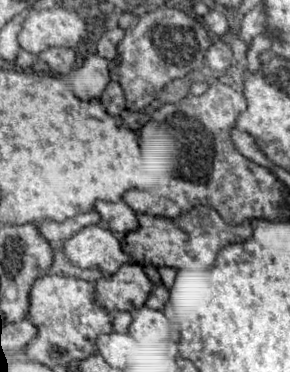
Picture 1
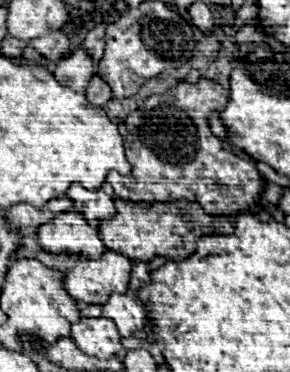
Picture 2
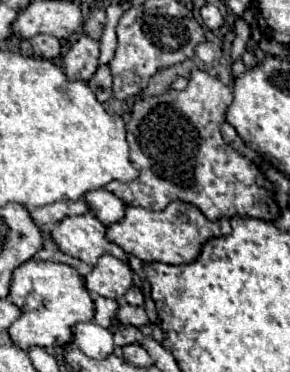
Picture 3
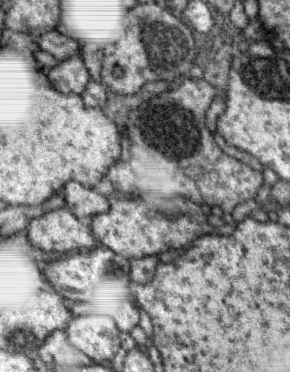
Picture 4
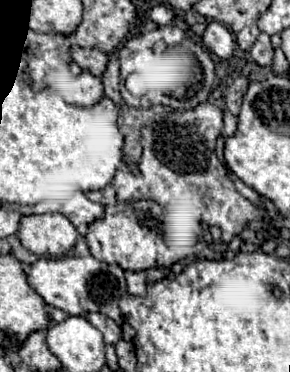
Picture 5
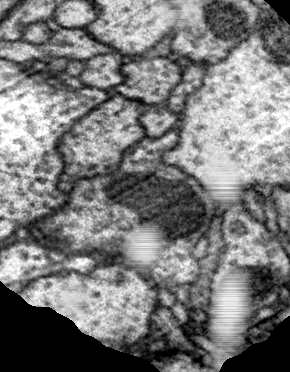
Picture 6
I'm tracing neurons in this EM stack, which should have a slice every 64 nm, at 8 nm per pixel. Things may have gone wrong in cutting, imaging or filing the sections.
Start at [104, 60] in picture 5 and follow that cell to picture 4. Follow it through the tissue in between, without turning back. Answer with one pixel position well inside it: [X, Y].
[62, 48]

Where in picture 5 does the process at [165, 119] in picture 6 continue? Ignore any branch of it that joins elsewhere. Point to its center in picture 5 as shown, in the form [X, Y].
[80, 211]

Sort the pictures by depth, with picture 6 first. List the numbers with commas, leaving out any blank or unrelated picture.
6, 3, 1, 2, 4, 5

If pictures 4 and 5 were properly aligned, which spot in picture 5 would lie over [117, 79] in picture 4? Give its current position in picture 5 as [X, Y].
[134, 95]

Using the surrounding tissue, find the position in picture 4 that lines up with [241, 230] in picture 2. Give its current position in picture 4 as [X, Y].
[240, 231]

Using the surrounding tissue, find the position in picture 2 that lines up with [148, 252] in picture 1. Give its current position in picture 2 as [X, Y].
[128, 242]

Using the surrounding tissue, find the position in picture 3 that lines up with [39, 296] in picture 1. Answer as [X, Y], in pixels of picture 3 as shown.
[16, 280]

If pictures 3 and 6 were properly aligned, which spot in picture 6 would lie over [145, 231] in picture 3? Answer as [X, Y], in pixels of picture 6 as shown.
[118, 127]

